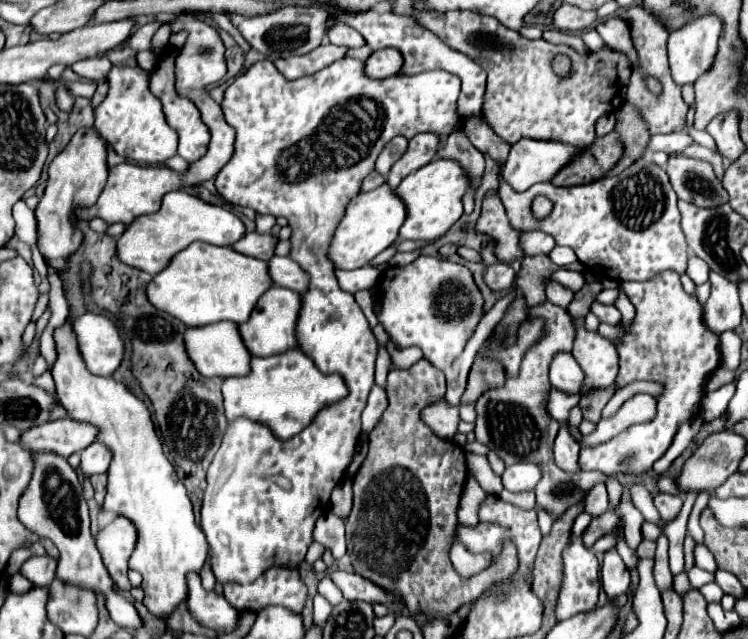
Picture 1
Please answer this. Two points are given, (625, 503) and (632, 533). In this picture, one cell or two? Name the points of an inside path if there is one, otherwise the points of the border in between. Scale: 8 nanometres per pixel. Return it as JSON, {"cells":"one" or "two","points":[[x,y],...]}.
{"cells":"one","points":[[632,518]]}

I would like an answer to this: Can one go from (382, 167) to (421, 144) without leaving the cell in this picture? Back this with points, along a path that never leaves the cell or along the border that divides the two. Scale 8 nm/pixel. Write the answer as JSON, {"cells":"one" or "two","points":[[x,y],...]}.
{"cells":"two","points":[[385,176],[390,172],[392,165],[407,151],[409,140]]}

